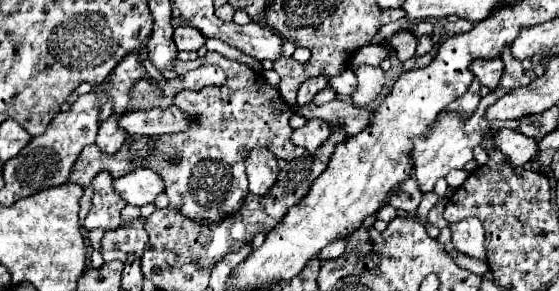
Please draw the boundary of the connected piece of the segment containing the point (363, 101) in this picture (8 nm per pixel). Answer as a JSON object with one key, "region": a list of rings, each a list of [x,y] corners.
{"region":[[[362,64],[358,70],[356,70],[356,76],[358,76],[358,88],[356,92],[352,94],[354,98],[354,104],[356,106],[368,106],[376,100],[376,96],[380,94],[382,86],[384,86],[384,78],[386,78],[386,72],[378,66],[368,66],[368,64]]]}

